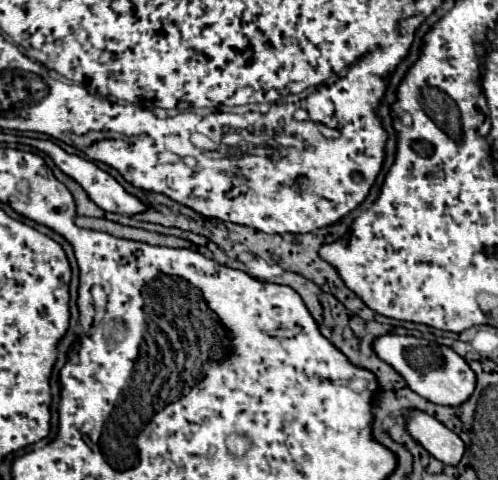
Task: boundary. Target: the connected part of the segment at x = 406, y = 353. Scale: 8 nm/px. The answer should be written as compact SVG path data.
M388 333L388 335L376 337L372 343L372 349L384 363L388 363L398 375L402 375L402 379L408 383L408 387L414 393L422 395L432 403L460 405L472 395L476 387L476 377L474 377L474 371L468 367L468 363L450 347L438 345L434 341Z

